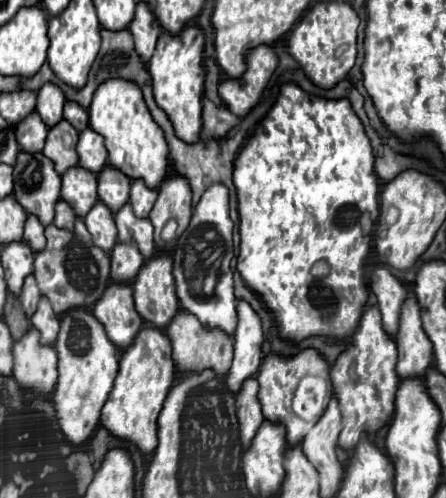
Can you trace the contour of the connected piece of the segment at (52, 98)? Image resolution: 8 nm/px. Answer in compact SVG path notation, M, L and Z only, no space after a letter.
M46 83L40 91L38 91L38 103L36 103L36 113L42 117L42 121L46 123L46 127L54 127L62 121L62 107L64 107L66 99L62 95L62 91L52 85Z

